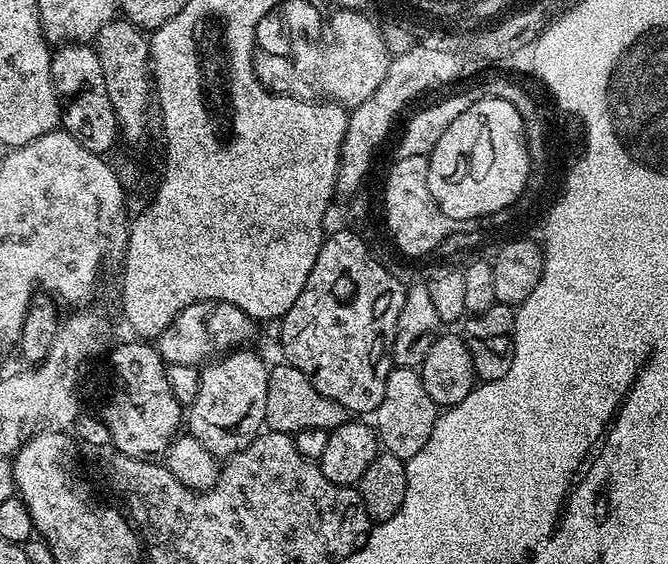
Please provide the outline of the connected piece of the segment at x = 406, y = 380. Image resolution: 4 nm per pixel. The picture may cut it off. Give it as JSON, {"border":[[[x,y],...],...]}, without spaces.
{"border":[[[393,367],[386,378],[386,394],[374,413],[374,427],[383,451],[405,462],[412,460],[432,436],[437,415],[438,405],[434,398],[430,398],[430,394],[426,394],[419,371],[415,368]]]}

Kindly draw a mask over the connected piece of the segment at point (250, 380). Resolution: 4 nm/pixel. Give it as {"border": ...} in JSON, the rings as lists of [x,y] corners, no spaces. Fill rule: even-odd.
{"border":[[[248,351],[230,352],[209,363],[200,373],[198,398],[186,412],[187,431],[218,458],[240,452],[265,427],[270,368],[258,353]]]}

